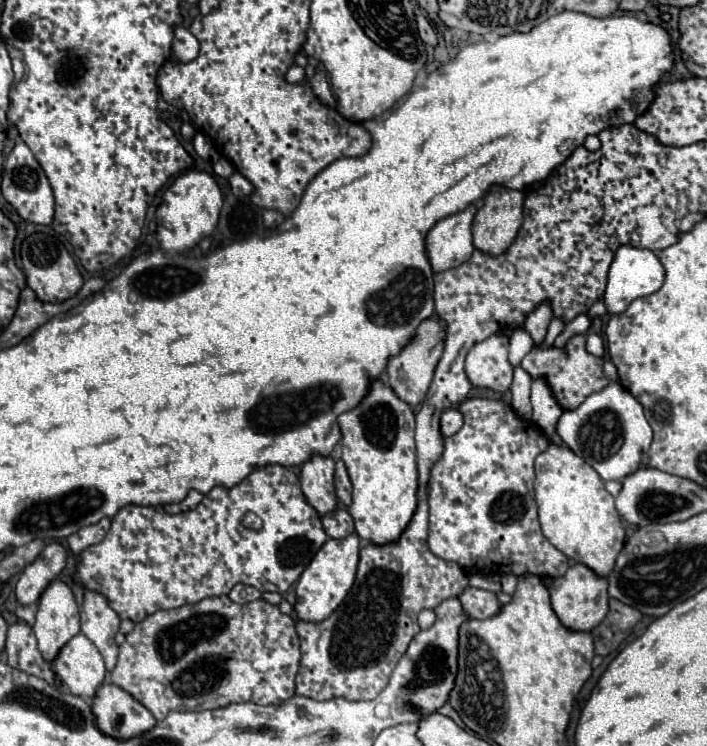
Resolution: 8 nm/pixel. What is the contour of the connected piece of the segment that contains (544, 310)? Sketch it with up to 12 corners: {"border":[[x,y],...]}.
{"border":[[541,303],[525,321],[525,329],[539,345],[553,319],[551,305]]}

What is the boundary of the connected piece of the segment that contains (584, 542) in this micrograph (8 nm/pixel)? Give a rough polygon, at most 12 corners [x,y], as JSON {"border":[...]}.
{"border":[[549,441],[535,459],[543,535],[607,577],[625,529],[599,473]]}

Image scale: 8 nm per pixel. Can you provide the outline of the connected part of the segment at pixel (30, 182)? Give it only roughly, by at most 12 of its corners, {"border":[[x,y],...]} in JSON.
{"border":[[25,143],[3,163],[3,197],[31,223],[49,225],[53,191]]}

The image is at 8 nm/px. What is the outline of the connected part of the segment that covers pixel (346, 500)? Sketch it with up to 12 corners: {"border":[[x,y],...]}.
{"border":[[343,461],[335,467],[335,495],[345,507],[351,505],[351,481]]}

